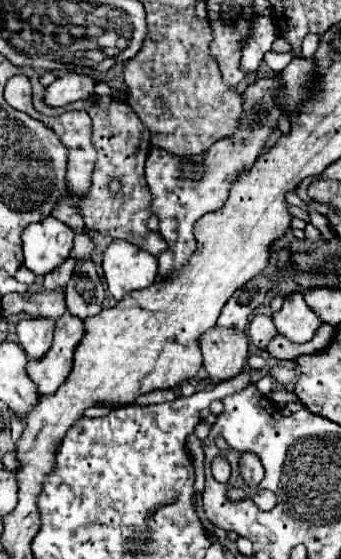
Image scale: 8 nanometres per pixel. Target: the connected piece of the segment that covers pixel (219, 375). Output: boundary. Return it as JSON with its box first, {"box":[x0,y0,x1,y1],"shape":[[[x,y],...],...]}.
{"box":[200,327,248,383],"shape":[[[218,327],[208,329],[208,333],[202,335],[200,349],[204,355],[204,369],[216,383],[236,377],[248,359],[248,339],[244,333],[234,333],[234,329],[218,329]]]}

